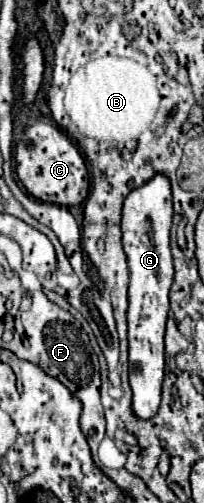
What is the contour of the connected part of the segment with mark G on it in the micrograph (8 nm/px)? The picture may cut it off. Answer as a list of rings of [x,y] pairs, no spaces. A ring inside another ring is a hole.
[[[155,175],[143,187],[133,189],[122,207],[122,245],[129,263],[129,385],[133,391],[133,415],[147,421],[157,415],[161,383],[165,376],[165,321],[169,311],[169,287],[173,283],[173,257],[169,229],[173,217],[171,185],[167,177]]]

